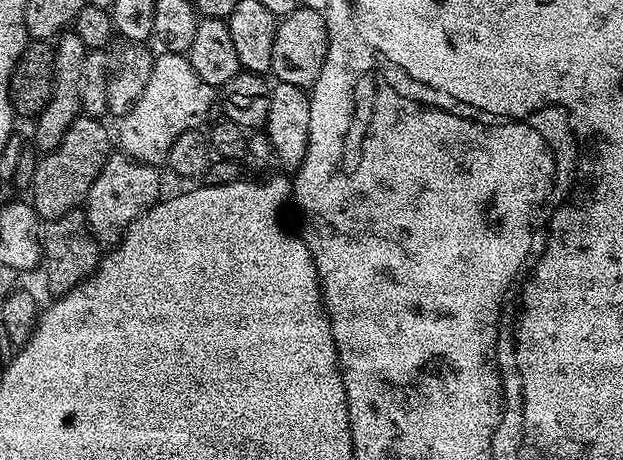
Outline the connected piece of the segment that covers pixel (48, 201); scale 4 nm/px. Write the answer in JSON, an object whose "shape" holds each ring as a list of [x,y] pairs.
{"shape":[[[81,114],[74,125],[70,125],[58,146],[37,162],[30,188],[30,203],[41,220],[60,219],[67,211],[77,210],[87,200],[90,185],[94,185],[98,173],[102,173],[102,165],[106,165],[108,156],[114,151],[113,136],[108,136],[107,129],[100,123],[103,122],[99,118]]]}

